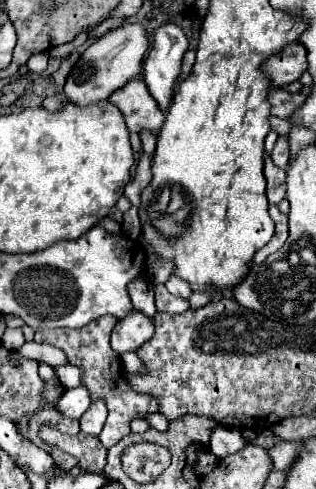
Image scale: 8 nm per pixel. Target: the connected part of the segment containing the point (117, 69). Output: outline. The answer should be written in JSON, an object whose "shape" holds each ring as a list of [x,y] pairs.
{"shape":[[[125,23],[123,27],[107,31],[103,37],[91,43],[91,47],[85,49],[79,63],[67,77],[65,83],[67,99],[77,105],[93,105],[97,101],[109,99],[115,89],[121,89],[127,81],[141,73],[141,61],[147,47],[149,41],[145,37],[145,29],[139,23]]]}

